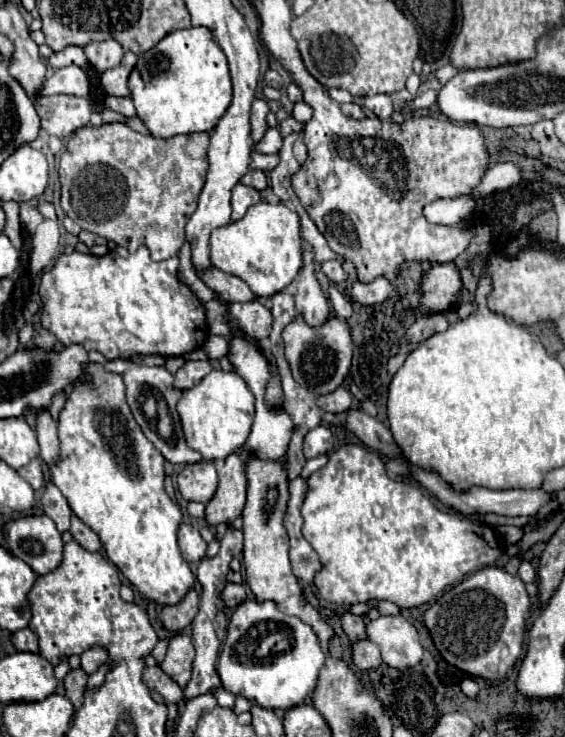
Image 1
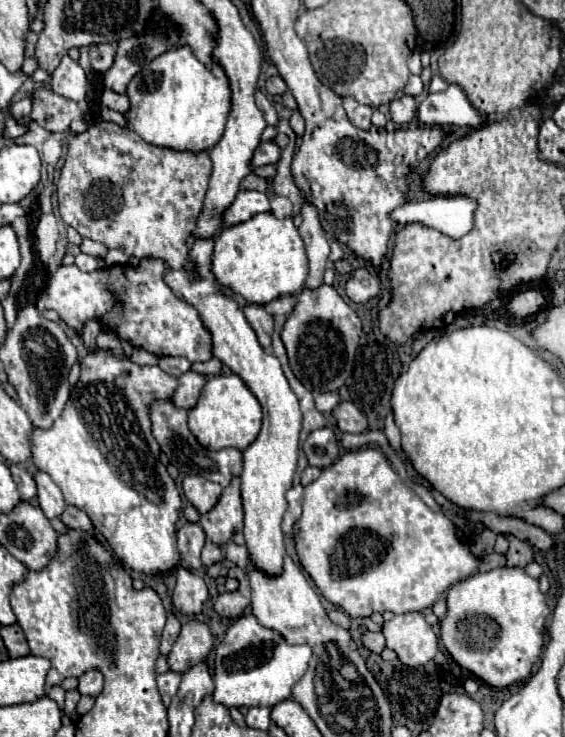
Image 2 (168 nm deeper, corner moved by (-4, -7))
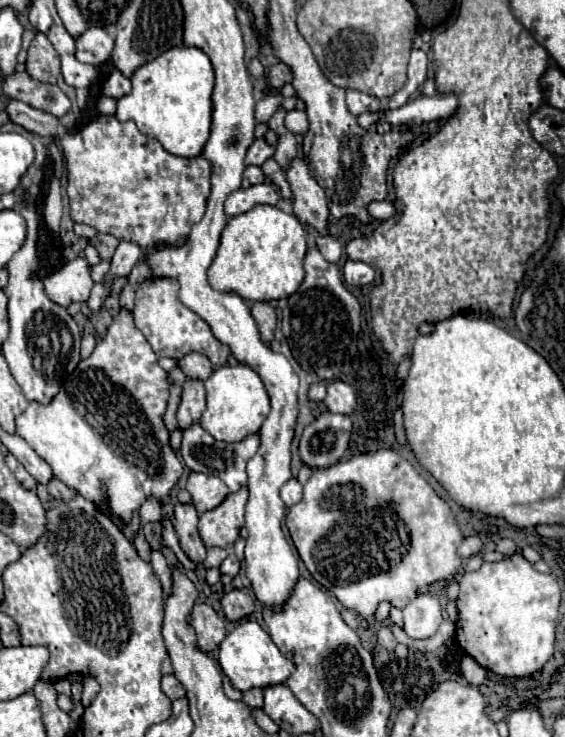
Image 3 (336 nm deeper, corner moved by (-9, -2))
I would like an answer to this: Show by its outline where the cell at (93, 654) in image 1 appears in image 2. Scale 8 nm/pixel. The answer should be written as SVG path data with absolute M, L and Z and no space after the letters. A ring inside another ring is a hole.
M89 670L79 678L77 690L81 696L97 696L103 690L103 674L99 670Z

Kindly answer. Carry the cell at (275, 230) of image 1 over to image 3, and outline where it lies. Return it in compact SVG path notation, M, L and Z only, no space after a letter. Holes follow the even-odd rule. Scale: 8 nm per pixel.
M256 205L244 215L236 215L222 231L218 253L208 269L208 281L220 291L236 291L242 299L272 301L290 297L304 279L304 255L308 251L308 237L296 215L288 215L272 205Z

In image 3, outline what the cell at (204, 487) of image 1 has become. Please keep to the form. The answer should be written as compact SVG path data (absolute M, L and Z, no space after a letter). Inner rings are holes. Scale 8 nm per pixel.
M190 473L186 489L192 495L196 511L200 513L218 507L230 493L224 481L216 479L214 475L204 475L204 473Z

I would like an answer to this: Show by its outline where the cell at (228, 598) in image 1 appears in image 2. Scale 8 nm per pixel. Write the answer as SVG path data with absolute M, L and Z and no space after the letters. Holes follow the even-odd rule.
M223 592L215 600L215 610L225 618L239 618L251 600L241 592Z

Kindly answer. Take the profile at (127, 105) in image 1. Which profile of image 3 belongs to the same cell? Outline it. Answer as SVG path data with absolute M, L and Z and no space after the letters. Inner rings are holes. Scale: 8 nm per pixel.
M114 71L114 73L108 77L108 81L104 83L102 93L104 93L106 97L120 99L120 97L124 97L124 95L130 93L130 79L124 79L124 77L120 75L120 71Z

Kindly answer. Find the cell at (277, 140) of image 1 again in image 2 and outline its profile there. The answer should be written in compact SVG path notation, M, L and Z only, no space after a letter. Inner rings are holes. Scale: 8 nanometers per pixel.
M261 142L259 148L253 152L253 158L251 158L251 168L259 168L259 166L265 166L265 164L277 164L281 156L281 148L273 142Z

